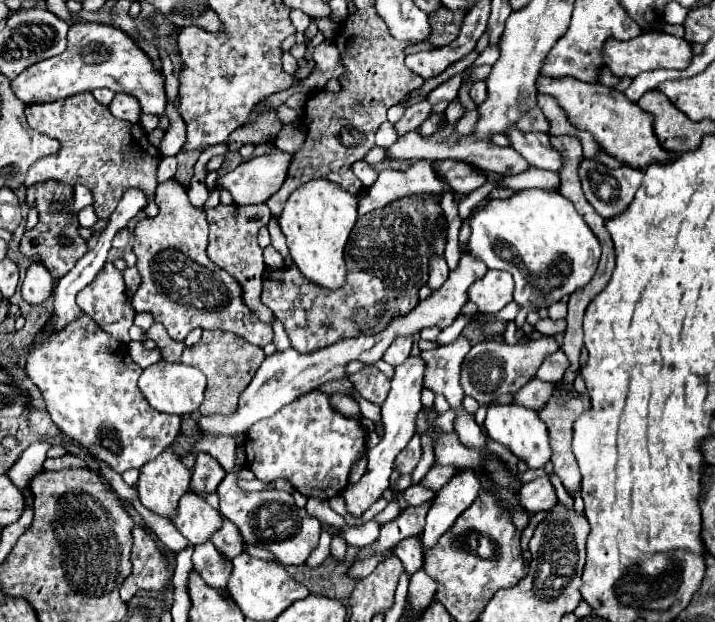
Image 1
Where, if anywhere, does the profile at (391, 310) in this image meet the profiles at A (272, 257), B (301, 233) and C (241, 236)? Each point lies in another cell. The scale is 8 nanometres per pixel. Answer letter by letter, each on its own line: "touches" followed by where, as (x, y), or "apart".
A: touches (274, 268)
B: touches (343, 261)
C: touches (261, 292)

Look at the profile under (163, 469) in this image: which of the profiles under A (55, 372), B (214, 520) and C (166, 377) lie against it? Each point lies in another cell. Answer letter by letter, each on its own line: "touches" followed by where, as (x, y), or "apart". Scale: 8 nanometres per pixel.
A: touches (155, 457)
B: touches (177, 504)
C: apart

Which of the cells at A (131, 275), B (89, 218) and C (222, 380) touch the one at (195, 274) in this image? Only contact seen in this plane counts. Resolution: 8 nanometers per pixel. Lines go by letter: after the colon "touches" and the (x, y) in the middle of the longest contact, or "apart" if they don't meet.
A: touches (139, 282)
B: apart
C: touches (235, 335)

